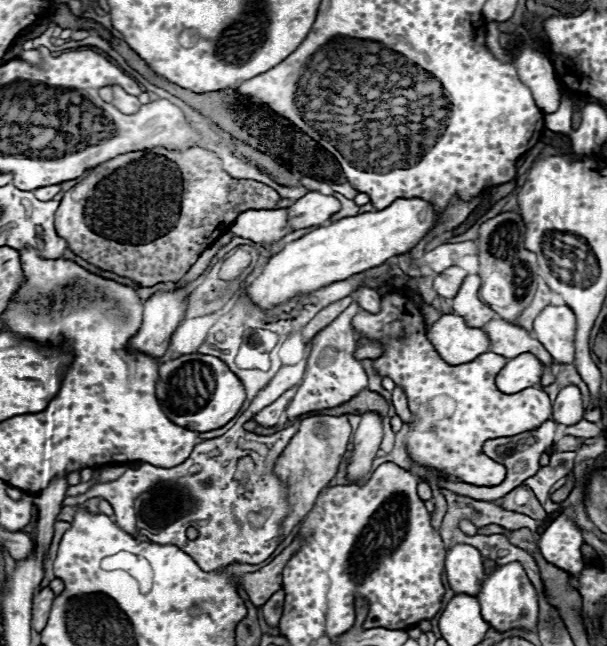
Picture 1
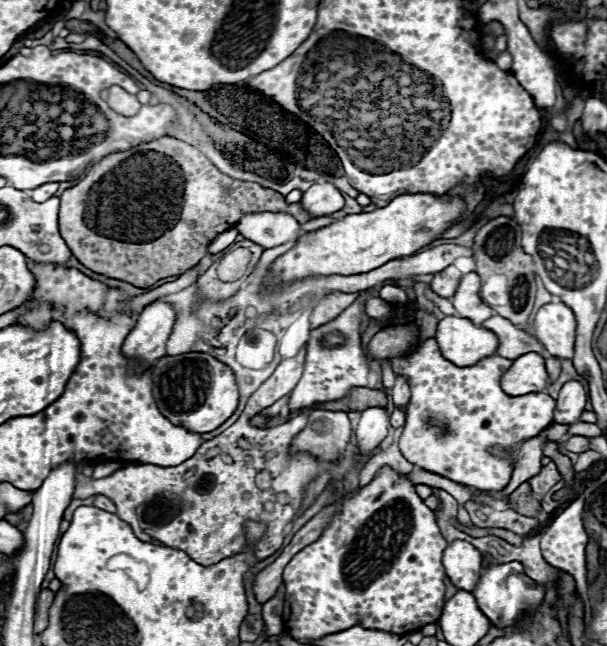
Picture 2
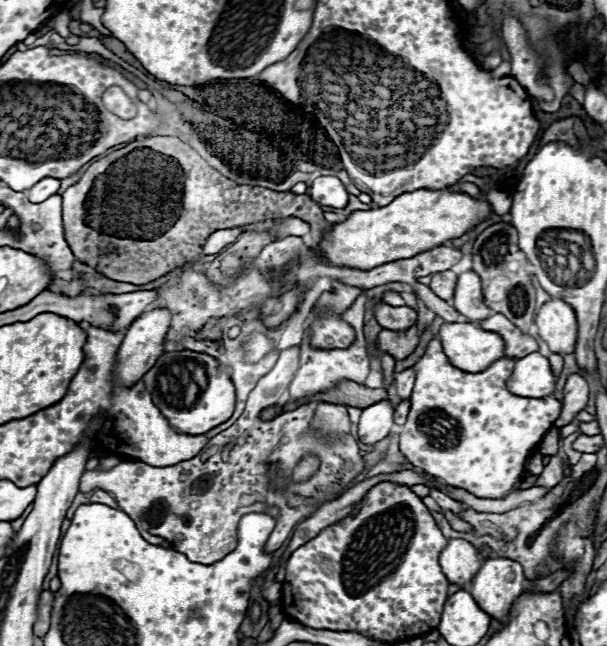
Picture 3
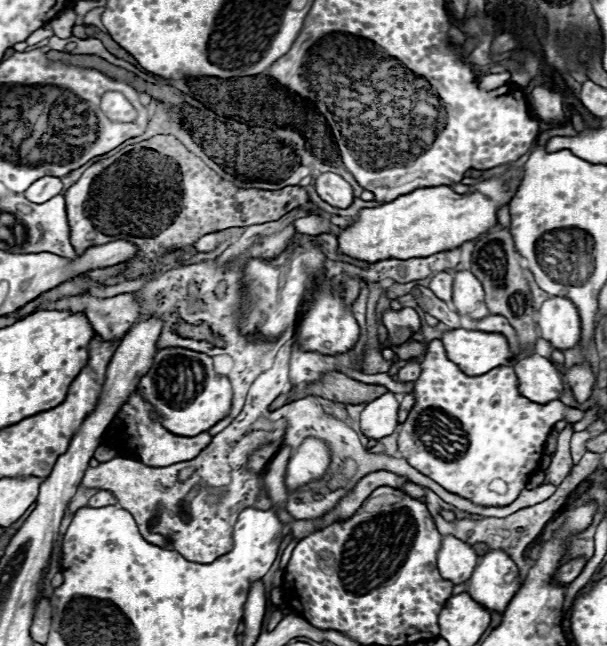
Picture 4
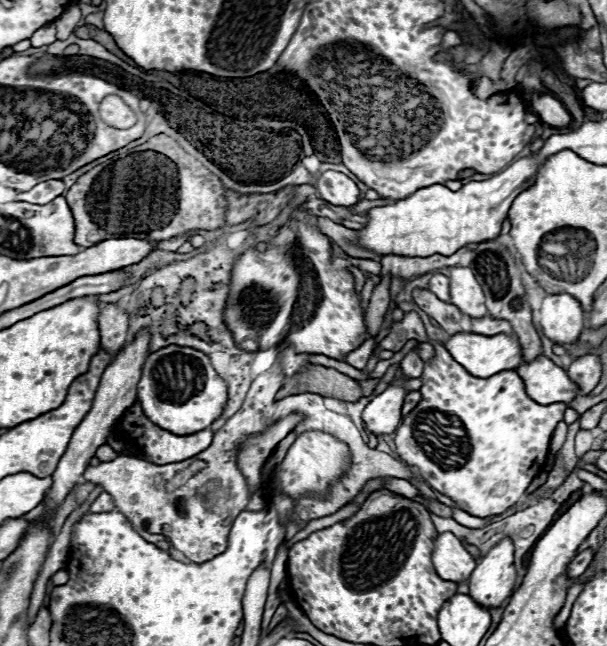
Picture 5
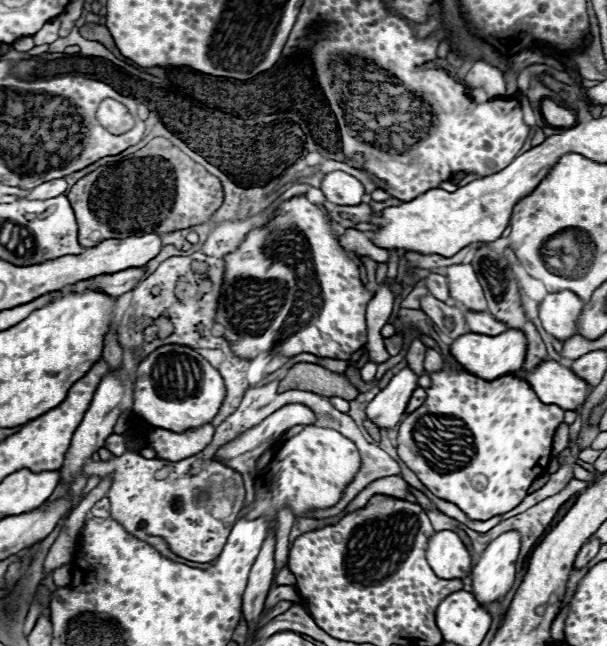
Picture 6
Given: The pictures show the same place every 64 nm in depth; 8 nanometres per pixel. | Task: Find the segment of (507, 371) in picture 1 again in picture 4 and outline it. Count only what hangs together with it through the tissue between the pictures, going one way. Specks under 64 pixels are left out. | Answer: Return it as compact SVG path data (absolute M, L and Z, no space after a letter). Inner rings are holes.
M532 354L514 364L518 376L518 388L522 396L532 402L544 404L552 400L560 400L568 386L562 380L562 372L544 356Z

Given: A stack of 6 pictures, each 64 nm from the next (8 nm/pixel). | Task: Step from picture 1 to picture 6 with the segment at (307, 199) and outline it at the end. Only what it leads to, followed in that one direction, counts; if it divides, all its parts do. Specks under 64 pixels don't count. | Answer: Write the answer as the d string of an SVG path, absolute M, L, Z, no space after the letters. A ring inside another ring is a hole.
M336 170L324 176L322 192L326 200L338 206L358 206L364 202L364 196L366 196L362 182L342 170Z

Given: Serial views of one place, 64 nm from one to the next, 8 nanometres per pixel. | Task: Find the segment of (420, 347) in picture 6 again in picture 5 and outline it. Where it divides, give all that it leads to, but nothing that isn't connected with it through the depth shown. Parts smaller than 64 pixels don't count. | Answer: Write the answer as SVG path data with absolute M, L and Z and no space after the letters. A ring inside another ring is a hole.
M414 348L414 350L410 350L410 352L404 356L404 360L400 362L400 366L402 366L402 374L406 374L408 378L420 378L420 376L422 376L424 362L422 362L422 358L418 356L418 352L416 352L416 348Z

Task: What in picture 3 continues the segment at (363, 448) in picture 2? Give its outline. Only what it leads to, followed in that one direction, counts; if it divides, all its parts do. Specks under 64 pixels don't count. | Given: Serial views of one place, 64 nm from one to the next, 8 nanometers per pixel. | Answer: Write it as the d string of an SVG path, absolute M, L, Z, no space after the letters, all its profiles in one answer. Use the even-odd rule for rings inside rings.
M386 398L362 410L358 436L364 444L376 444L392 432L394 426L394 404Z

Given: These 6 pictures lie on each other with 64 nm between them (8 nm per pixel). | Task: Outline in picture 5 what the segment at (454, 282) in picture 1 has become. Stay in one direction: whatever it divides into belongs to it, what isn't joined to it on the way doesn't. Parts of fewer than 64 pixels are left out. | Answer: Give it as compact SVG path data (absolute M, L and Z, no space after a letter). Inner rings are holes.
M434 274L432 278L430 278L430 292L434 292L440 300L444 300L444 302L448 302L450 300L450 292L448 292L448 284L450 284L450 280L448 280L448 276L444 276L444 274Z

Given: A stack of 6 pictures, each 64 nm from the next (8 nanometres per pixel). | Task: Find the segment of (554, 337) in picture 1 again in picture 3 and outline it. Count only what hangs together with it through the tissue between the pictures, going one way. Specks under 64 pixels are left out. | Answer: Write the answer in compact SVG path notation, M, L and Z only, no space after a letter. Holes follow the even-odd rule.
M560 298L548 300L536 316L538 334L542 340L548 342L552 352L558 354L570 354L574 352L576 344L576 314L570 304L566 304Z

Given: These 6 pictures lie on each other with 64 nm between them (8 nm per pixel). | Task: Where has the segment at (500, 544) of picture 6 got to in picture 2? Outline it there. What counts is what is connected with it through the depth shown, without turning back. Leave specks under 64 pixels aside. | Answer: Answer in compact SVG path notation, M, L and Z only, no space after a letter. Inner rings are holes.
M518 561L506 562L506 564L490 564L482 570L480 574L480 580L476 584L476 588L472 590L472 594L476 596L478 600L478 606L480 610L488 616L488 620L494 624L494 626L500 626L500 628L506 628L510 626L514 620L520 618L520 614L524 610L534 610L540 602L540 598L544 596L546 588L540 586L538 582L534 582L532 578L528 578L524 574L524 568Z

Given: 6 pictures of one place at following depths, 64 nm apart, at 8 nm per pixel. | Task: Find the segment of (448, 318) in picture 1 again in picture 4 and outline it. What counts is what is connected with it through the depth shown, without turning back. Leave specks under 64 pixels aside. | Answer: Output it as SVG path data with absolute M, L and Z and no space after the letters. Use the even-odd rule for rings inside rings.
M456 328L444 332L442 342L448 358L468 376L480 376L496 366L508 366L514 362L514 354L502 334Z

